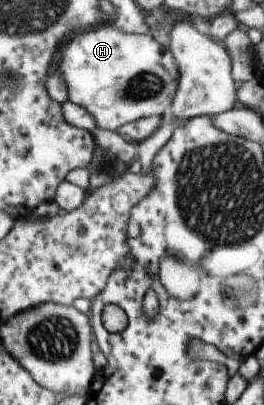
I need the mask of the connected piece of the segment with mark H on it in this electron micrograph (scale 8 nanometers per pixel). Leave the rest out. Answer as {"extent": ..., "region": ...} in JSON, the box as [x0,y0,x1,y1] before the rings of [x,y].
{"extent":[53,21,179,131],"region":[[[109,21],[80,34],[73,34],[64,41],[53,68],[58,70],[60,80],[66,86],[68,101],[82,106],[94,118],[96,127],[112,131],[139,118],[167,115],[179,78],[175,60],[166,45],[161,45],[148,34],[120,32]]]}

